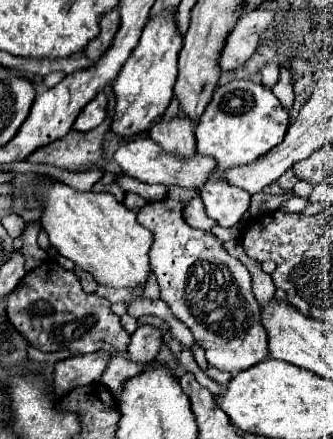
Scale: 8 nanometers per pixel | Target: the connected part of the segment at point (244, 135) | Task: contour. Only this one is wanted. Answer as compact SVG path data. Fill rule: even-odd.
M231 81L213 93L211 103L195 127L197 153L217 159L217 169L251 163L279 145L287 127L289 115L273 91L255 81Z

